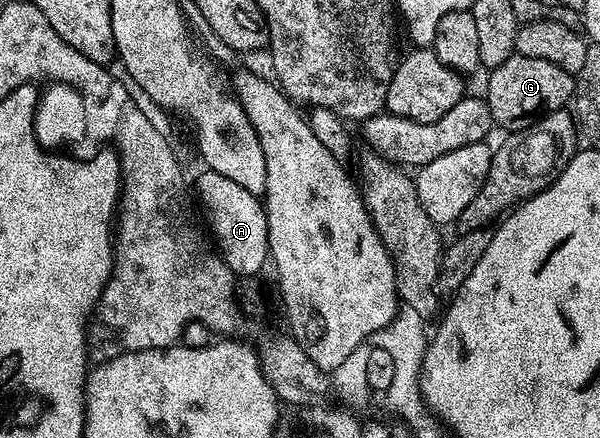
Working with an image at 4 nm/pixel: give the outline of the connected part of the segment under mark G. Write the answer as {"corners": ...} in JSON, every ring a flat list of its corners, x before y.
{"corners":[[521,55,511,56,501,66,490,69,487,80,485,99,491,119,503,130,522,130,530,128,537,120,543,119,550,112,566,109,575,95,575,76,545,62,545,58,525,58]]}

